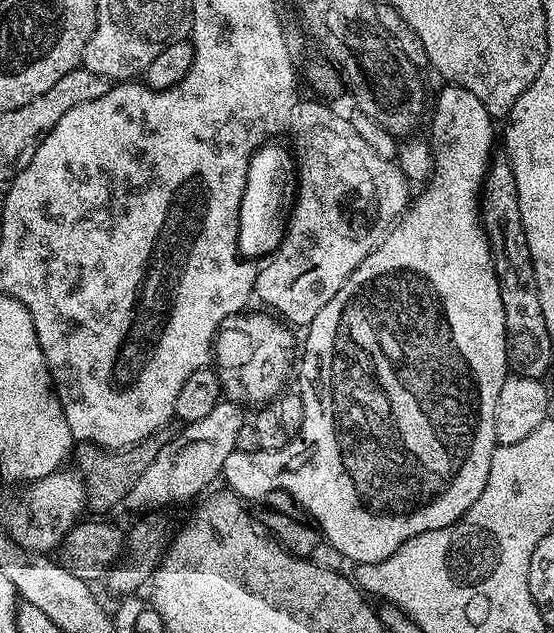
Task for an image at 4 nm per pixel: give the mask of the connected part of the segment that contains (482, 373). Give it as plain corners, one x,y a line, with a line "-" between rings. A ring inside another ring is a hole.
450,84
444,85
442,88
444,90
440,92
439,99
435,102
435,111
431,114
431,138
429,137
429,145
435,167
431,171
430,178
427,179
425,185
420,189
424,190
420,194
418,191
412,197
407,209
399,217
398,222
387,231
387,235
383,237
377,249
369,252
369,256
365,256
365,260
361,260
361,264
352,272
349,280
345,280
341,292
337,292
337,296
333,296
333,300
329,300
329,304
325,304
325,308
321,308
321,312
317,312
317,316
311,321
310,326
306,327
305,334
307,334
307,339
304,342
302,339
301,357
297,362
297,378
299,374
299,386
297,386
297,390
298,393
302,394
303,403
305,404
305,424
301,424
298,435
288,440
285,448
281,448
280,450
259,449
257,452
241,452
240,450
229,452
229,457
225,459
223,473
221,475
222,481
227,481
226,489
232,494
238,494
244,500
258,500
261,496
265,496
269,492
277,492
278,490
283,490
285,493
291,494
298,506
302,506
304,511
317,523
322,537
326,542
333,544
333,548
337,548
337,552
341,552
344,559
351,564
377,564
381,560
393,556
393,552
397,552
397,548
401,548
401,544
405,544
405,540
413,540
413,536
421,536
421,532
433,532
437,528
452,526
453,523
463,519
465,512
469,512
469,508
473,508
473,504
477,501
477,496
481,496
481,492
485,492
485,480
489,480
489,464
493,460
493,452
497,445
495,433
493,432
493,408
497,408
497,395
500,394
501,384
507,379
509,373
509,367
507,365
507,333
505,332
505,308
501,308
501,288
499,287
497,272
493,264
491,246
487,243
487,233
483,230
483,219
481,217
483,180
487,176
488,166
493,161
491,149
494,148
495,142
497,146
497,126
492,119
491,113
487,111
487,106
481,104
481,100
477,100
477,96
473,96
473,92
465,92
465,88

